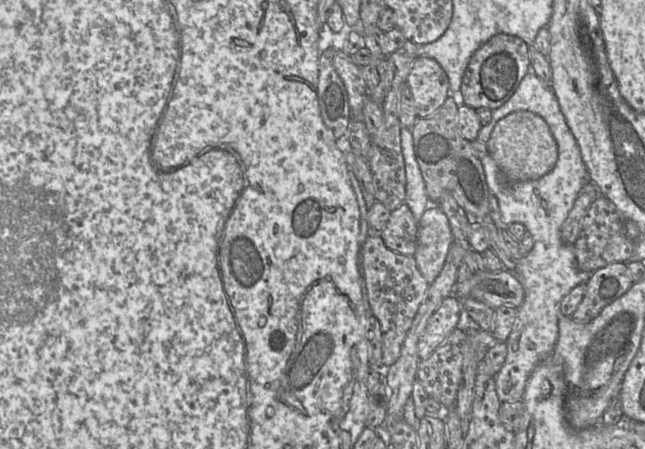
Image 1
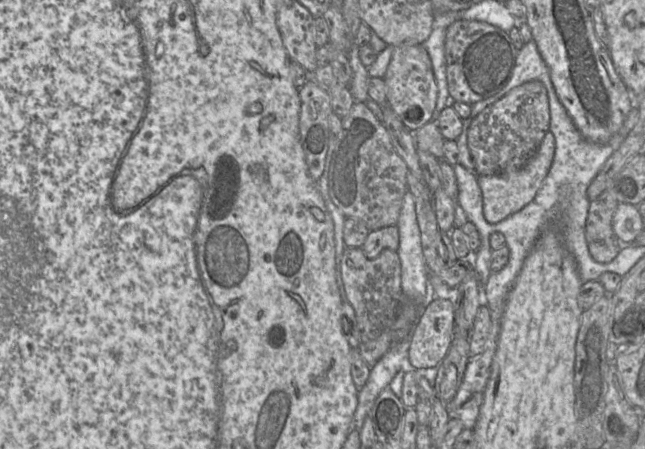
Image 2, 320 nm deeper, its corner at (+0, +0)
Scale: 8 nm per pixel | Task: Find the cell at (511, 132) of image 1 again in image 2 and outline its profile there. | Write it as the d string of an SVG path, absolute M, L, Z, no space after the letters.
M548 131L543 137L535 154L522 168L514 172L478 176L478 184L483 196L483 214L489 223L498 223L506 219L521 210L534 199L536 192L551 167L554 152L555 139L553 134Z

